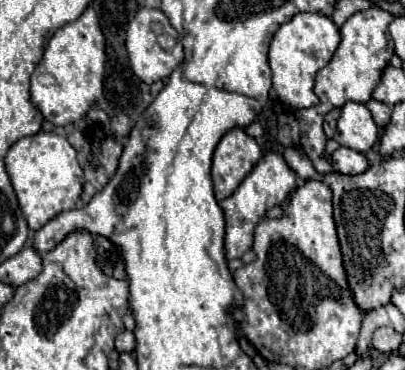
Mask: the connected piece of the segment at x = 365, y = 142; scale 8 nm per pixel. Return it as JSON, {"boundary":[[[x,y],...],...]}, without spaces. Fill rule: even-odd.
{"boundary":[[[347,103],[337,121],[337,133],[333,139],[343,147],[365,153],[377,143],[379,129],[363,103]]]}

